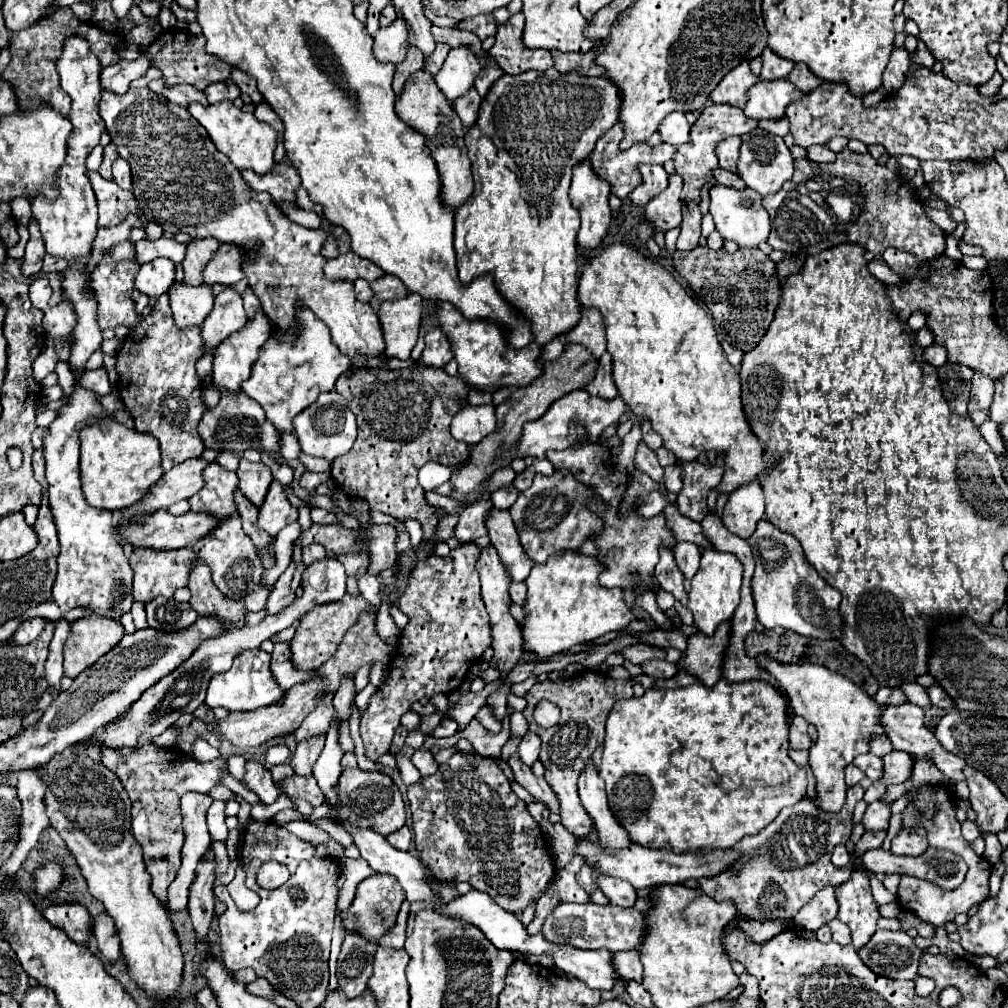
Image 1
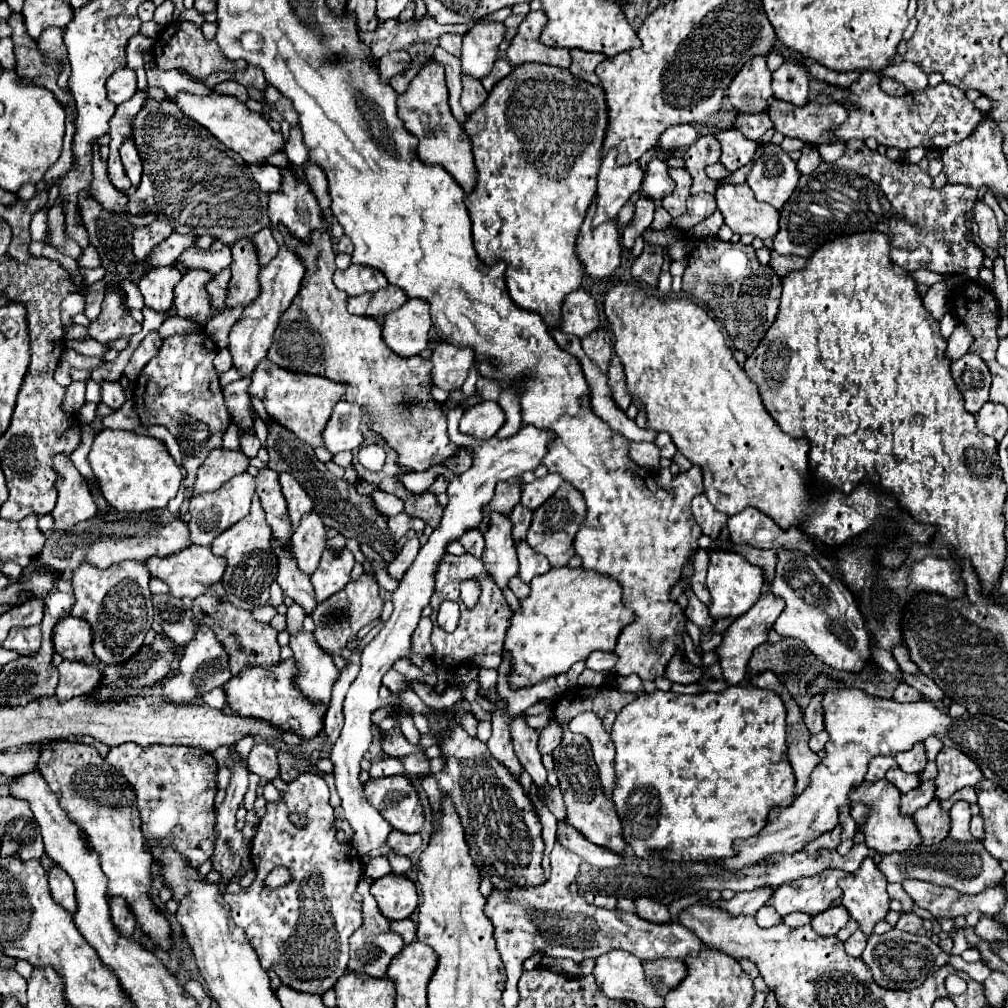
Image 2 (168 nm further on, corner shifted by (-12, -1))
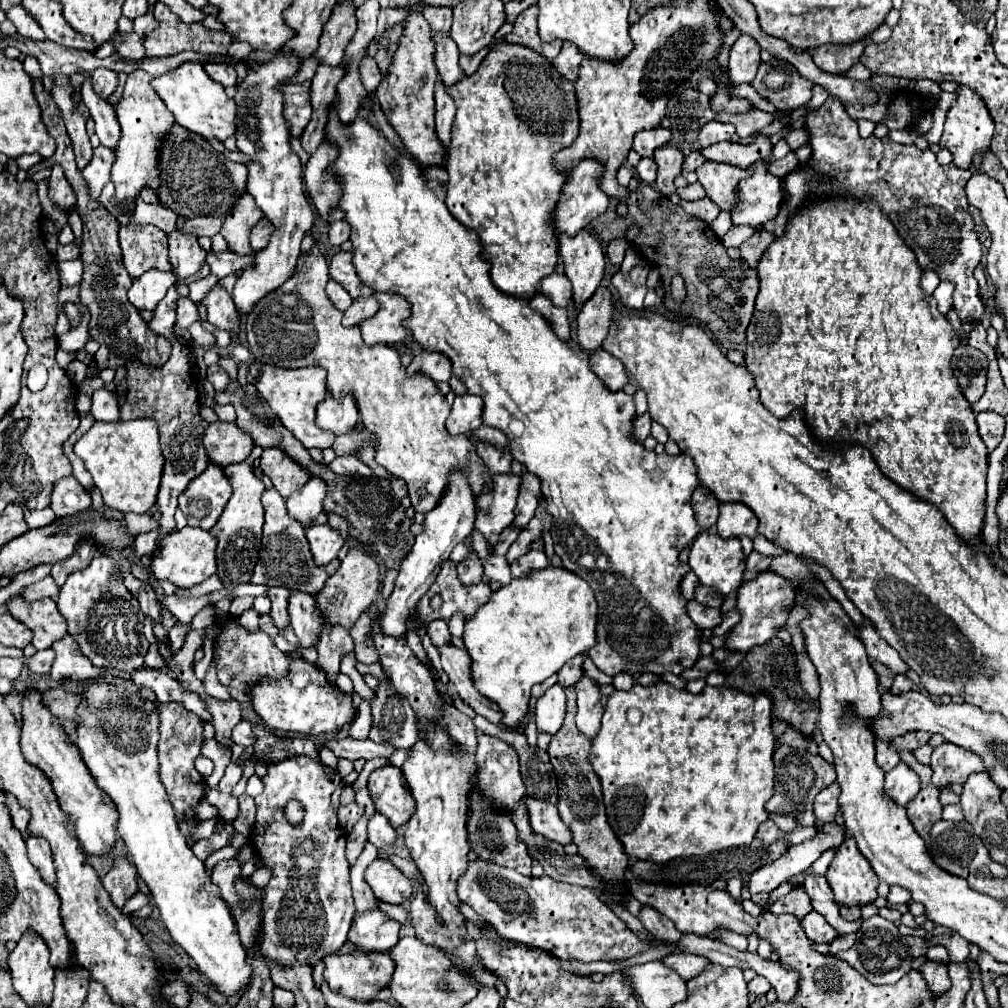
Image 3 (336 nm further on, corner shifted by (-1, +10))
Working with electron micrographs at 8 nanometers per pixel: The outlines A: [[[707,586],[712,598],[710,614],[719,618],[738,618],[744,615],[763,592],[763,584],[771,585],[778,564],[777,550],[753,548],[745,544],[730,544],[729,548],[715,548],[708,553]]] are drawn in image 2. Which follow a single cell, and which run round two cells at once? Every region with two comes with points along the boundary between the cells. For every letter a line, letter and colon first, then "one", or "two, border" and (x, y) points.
A: two, border (729, 548), (755, 563), (761, 569), (763, 579), (766, 582)

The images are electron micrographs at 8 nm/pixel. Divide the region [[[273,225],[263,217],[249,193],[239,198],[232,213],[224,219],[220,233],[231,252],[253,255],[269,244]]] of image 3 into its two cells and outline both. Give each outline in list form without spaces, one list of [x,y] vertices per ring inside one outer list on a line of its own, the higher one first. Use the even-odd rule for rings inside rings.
[[[249,193],[239,198],[232,213],[224,219],[220,233],[225,238],[231,252],[238,255],[253,255],[250,235],[253,226],[263,217]]]
[[[264,217],[260,218],[259,222],[253,226],[250,235],[250,246],[252,246],[254,252],[262,250],[269,244],[273,229],[273,225]]]

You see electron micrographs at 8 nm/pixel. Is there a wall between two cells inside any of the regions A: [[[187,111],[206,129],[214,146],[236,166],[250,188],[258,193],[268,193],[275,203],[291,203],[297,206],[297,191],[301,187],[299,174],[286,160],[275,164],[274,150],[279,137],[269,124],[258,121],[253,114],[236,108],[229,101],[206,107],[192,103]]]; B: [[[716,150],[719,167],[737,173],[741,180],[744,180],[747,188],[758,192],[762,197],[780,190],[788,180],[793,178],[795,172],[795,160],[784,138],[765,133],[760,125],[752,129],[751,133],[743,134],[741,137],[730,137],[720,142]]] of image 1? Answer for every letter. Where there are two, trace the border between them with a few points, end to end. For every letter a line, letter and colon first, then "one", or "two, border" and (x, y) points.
A: two, border (275, 164), (262, 175), (257, 175), (252, 170), (244, 170), (241, 173)
B: two, border (741, 137), (739, 155), (737, 172)

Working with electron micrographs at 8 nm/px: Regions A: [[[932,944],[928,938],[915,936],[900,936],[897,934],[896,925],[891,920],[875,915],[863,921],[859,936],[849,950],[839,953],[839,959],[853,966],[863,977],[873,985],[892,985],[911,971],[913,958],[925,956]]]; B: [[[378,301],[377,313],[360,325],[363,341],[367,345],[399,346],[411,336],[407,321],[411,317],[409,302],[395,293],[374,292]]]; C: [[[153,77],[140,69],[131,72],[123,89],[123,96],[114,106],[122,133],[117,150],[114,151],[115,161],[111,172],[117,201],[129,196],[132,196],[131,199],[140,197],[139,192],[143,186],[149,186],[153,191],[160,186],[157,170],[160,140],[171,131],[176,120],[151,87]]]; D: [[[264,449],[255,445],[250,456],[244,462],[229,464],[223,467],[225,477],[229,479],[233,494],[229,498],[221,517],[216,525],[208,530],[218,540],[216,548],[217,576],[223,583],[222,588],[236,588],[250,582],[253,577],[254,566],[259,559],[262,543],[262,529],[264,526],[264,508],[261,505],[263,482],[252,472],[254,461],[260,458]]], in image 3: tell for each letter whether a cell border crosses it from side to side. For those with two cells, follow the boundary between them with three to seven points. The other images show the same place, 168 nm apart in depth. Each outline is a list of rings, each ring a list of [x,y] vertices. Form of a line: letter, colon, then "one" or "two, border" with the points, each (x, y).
A: one
B: one
C: one
D: one

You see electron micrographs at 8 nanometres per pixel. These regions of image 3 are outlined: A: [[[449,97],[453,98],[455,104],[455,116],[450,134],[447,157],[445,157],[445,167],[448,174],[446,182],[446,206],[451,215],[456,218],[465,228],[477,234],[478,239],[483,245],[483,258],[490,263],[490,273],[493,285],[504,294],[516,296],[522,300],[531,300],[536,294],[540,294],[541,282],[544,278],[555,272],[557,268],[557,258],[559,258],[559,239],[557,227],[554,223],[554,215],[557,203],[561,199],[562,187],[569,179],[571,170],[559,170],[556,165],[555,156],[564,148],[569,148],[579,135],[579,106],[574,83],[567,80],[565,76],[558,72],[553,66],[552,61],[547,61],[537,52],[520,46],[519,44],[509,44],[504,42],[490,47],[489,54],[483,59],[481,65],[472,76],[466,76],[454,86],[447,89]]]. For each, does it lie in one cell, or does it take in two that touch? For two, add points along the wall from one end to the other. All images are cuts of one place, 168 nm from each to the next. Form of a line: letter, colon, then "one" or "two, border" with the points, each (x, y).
A: one

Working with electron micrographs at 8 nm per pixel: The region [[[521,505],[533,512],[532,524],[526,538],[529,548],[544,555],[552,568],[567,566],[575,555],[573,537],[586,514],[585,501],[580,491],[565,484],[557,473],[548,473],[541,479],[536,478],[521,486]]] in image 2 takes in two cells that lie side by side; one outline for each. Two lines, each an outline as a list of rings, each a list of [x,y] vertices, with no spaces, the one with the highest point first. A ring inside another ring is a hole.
[[[548,473],[541,479],[536,478],[531,483],[521,486],[521,505],[529,512],[536,512],[549,497],[552,497],[556,490],[563,483],[557,473]]]
[[[565,482],[560,484],[556,493],[549,497],[536,512],[533,512],[532,524],[528,531],[526,543],[536,553],[544,555],[552,568],[565,567],[574,557],[573,537],[582,525],[586,514],[585,501],[578,489]]]

